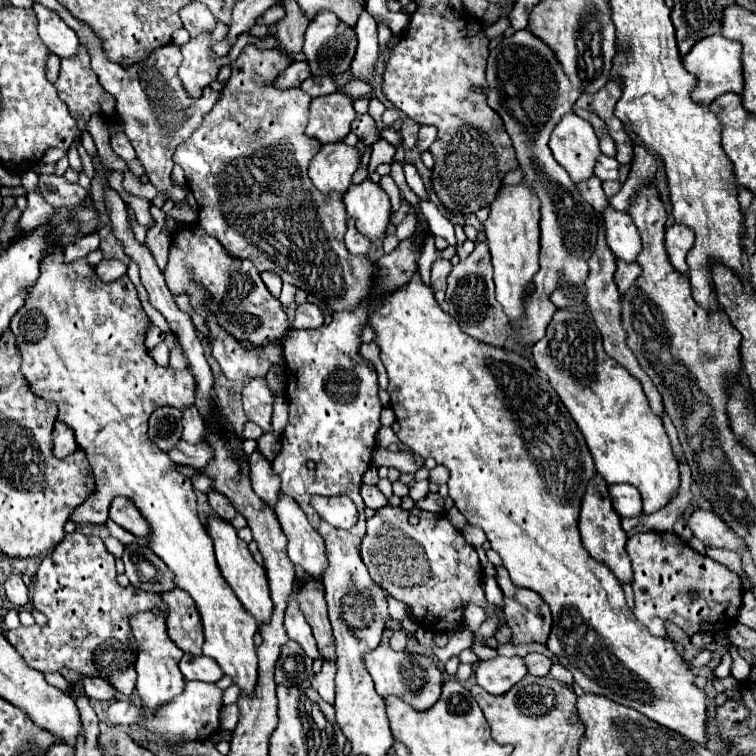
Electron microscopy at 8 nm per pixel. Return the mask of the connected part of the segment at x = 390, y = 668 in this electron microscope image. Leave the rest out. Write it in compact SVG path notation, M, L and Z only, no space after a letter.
M378 645L376 649L364 655L364 661L366 661L368 673L374 679L376 693L380 697L386 699L390 695L396 695L416 711L428 711L438 701L440 689L442 689L442 671L440 667L436 667L436 663L430 657L414 655L414 653L408 653L406 649L392 651L388 645Z

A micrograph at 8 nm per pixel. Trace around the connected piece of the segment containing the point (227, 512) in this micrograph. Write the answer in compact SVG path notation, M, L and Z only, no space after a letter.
M210 491L208 493L208 501L210 501L210 507L214 509L214 513L218 515L218 517L222 517L222 519L232 519L232 515L236 513L236 509L234 509L234 505L230 503L230 499L228 497L222 497L222 493L218 493L218 491Z

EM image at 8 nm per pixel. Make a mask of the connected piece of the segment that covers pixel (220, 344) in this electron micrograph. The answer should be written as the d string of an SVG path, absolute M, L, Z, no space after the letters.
M208 313L204 317L204 323L210 331L208 341L212 345L212 355L222 367L222 373L232 383L248 383L250 379L264 379L270 366L275 363L284 362L281 346L256 347L246 349L240 345L238 339L230 337L214 321L214 313Z

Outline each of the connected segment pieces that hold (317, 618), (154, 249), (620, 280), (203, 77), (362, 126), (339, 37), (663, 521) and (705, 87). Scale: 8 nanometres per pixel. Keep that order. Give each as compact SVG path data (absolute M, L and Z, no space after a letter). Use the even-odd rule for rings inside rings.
M308 577L302 585L300 593L296 595L300 609L314 631L314 639L318 643L318 651L324 661L336 661L336 643L332 637L332 627L328 621L326 601L324 601L324 587L320 581Z
M152 207L152 215L156 219L156 227L152 227L146 235L146 247L150 249L156 265L162 269L166 269L166 261L168 261L168 247L170 247L170 233L166 231L166 215L162 209Z
M622 259L616 261L618 269L616 269L616 285L620 295L624 295L640 277L640 265L638 263L624 263Z
M200 33L180 47L184 59L178 69L178 77L192 99L202 97L202 89L216 81L220 65L216 63L218 55L214 53L212 33Z
M358 114L351 124L351 131L368 146L372 146L379 139L376 122L369 114Z
M322 11L308 25L306 35L304 35L304 55L306 55L306 63L310 67L310 73L314 77L336 77L336 75L346 73L354 59L354 51L356 51L354 29L342 25L342 21L338 21L338 17L334 17L334 13Z
M680 463L680 490L677 497L666 507L653 514L642 513L635 518L623 518L622 529L628 533L632 531L638 523L645 523L649 529L660 532L672 532L677 519L685 512L692 499L690 490L693 482L691 469L687 463Z
M710 35L704 37L702 41L698 41L694 45L694 49L690 49L688 55L682 57L684 67L696 75L698 85L692 91L694 101L702 103L702 105L710 105L716 97L724 95L724 93L736 93L742 95L744 91L744 77L742 77L742 63L740 63L740 55L742 55L742 45L736 41L730 41L722 35Z

